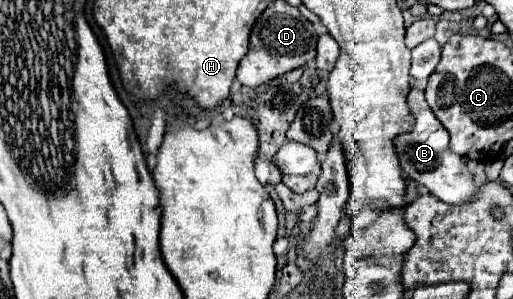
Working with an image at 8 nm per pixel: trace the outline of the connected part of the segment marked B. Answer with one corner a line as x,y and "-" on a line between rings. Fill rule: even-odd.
411,88
407,94
407,106
415,120
413,128
409,132
401,132
395,138
395,150
397,150
397,158
399,158
403,172
411,180
423,184
431,194
435,194
439,200
443,200
447,204
467,202
477,192
479,186
473,182
473,178
465,166
465,158
451,152
449,134
447,134
445,126
441,126
441,122
437,122
437,116
433,114
433,110
429,110
423,90

